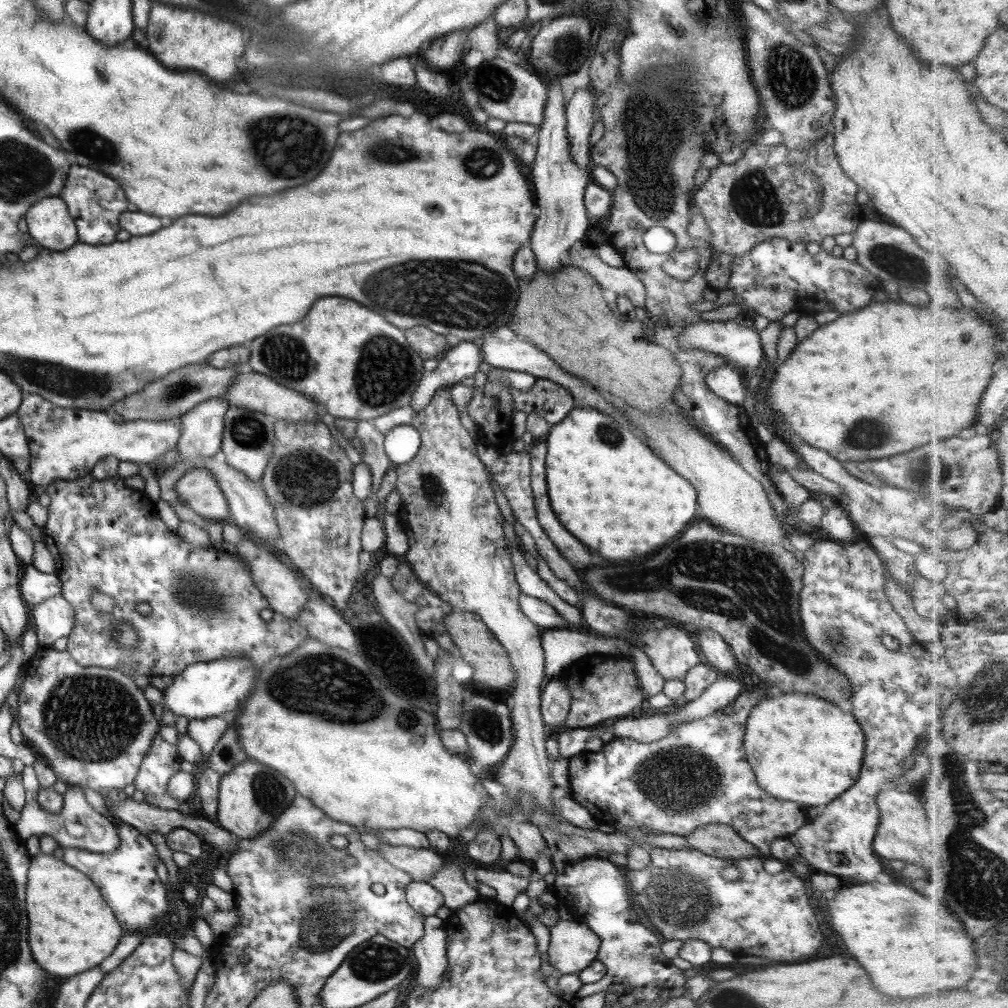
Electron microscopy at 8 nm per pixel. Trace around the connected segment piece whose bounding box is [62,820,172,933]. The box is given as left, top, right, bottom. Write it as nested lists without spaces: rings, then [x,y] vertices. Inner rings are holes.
[[[114,820],[118,846],[113,852],[105,854],[93,853],[79,848],[63,849],[62,861],[67,866],[85,874],[89,872],[89,880],[97,886],[99,894],[103,890],[103,898],[107,906],[113,910],[117,922],[127,933],[131,931],[146,931],[153,926],[155,918],[161,918],[172,913],[171,903],[167,898],[167,888],[161,884],[155,875],[155,865],[158,862],[155,847],[145,835],[125,824],[121,820]]]

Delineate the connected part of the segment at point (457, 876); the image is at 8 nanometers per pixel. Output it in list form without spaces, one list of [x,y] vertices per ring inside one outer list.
[[[454,864],[444,865],[442,872],[430,876],[428,882],[443,897],[443,906],[455,911],[478,898],[473,889],[463,878],[463,870]]]

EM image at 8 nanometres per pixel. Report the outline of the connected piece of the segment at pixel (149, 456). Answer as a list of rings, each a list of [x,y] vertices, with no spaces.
[[[24,394],[15,412],[28,439],[31,461],[25,476],[27,482],[46,487],[53,481],[71,482],[89,474],[106,456],[133,464],[153,462],[169,449],[175,449],[180,433],[180,422],[143,420],[115,423],[104,411],[59,408],[39,394]]]

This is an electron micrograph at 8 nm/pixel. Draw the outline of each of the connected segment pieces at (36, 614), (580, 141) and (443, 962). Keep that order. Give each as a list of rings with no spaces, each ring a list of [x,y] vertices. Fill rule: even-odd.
[[[61,595],[33,605],[33,624],[38,646],[51,647],[57,638],[68,636],[74,626],[74,613]]]
[[[589,86],[575,90],[564,108],[569,153],[573,162],[586,173],[592,166],[588,138],[595,121],[594,108],[595,92]]]
[[[435,915],[422,917],[424,933],[411,948],[416,965],[415,980],[421,988],[435,988],[447,966],[444,921]]]

